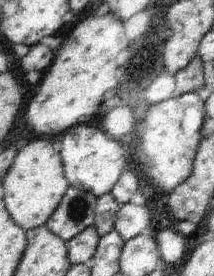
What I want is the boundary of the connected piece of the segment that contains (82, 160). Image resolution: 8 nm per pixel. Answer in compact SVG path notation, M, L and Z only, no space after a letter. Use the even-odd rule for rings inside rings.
M78 124L67 130L61 139L60 153L70 187L93 193L97 198L112 193L126 167L126 151L120 141L94 125Z

